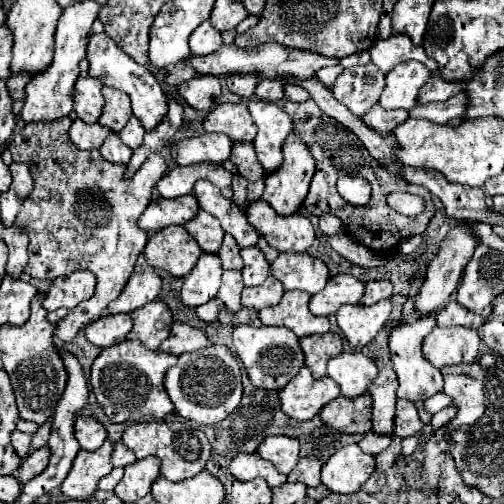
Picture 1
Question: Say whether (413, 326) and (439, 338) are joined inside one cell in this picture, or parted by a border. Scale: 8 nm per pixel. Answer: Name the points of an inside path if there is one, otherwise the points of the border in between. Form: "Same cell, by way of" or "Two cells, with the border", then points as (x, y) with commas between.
Two cells, with the border (437, 326), (434, 327), (434, 329), (432, 329), (432, 332), (423, 340), (422, 353), (424, 354), (424, 357), (436, 369), (439, 369), (442, 372)

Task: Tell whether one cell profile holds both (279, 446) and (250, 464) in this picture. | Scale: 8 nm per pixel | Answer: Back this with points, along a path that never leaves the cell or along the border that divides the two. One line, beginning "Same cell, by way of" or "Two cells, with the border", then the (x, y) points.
Two cells, with the border (257, 452), (257, 456), (269, 461), (280, 473), (287, 476)

